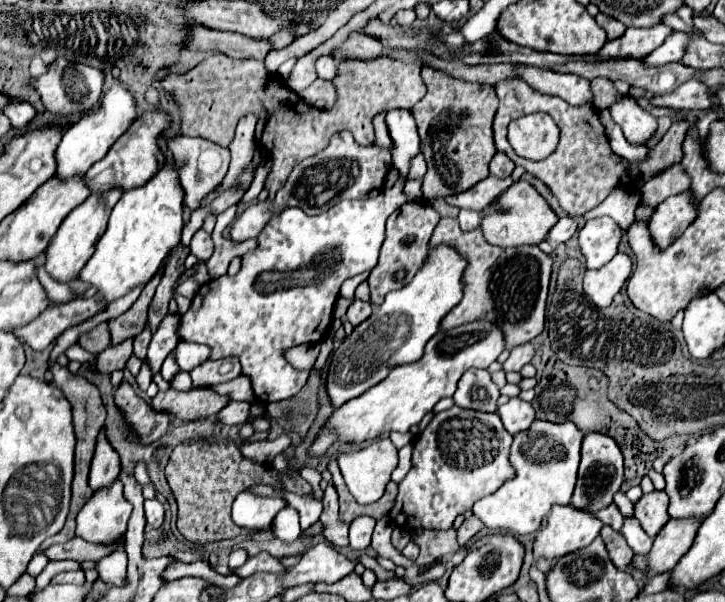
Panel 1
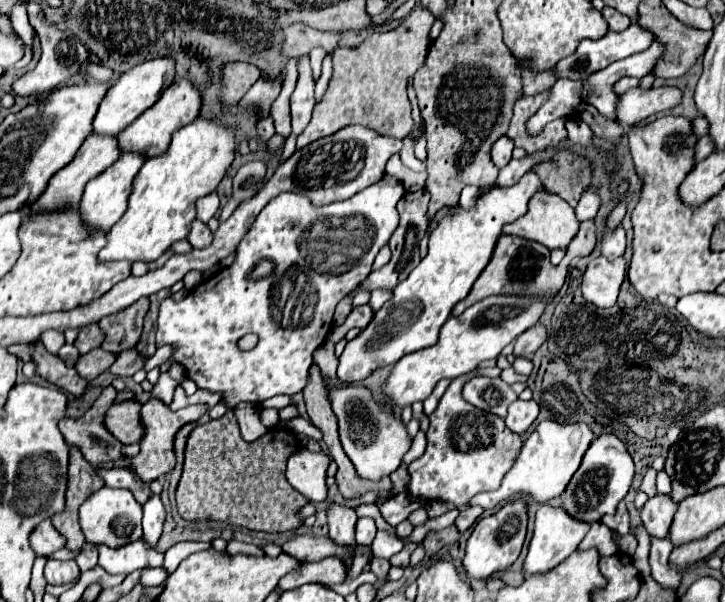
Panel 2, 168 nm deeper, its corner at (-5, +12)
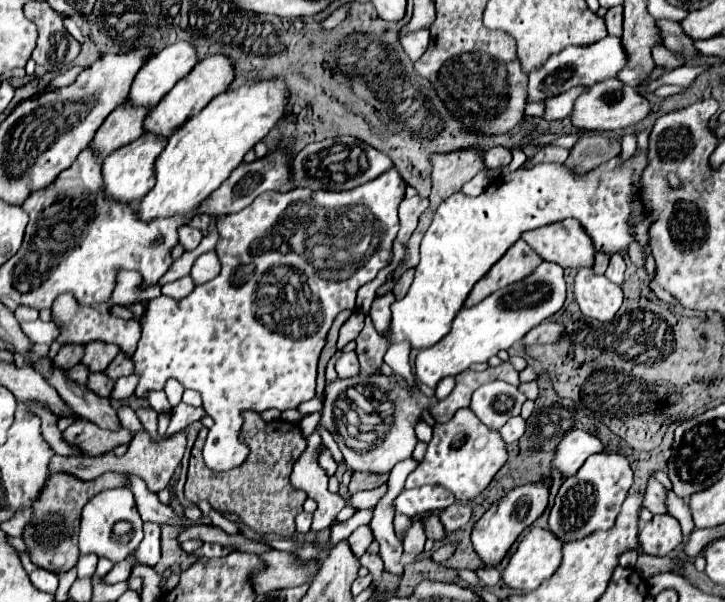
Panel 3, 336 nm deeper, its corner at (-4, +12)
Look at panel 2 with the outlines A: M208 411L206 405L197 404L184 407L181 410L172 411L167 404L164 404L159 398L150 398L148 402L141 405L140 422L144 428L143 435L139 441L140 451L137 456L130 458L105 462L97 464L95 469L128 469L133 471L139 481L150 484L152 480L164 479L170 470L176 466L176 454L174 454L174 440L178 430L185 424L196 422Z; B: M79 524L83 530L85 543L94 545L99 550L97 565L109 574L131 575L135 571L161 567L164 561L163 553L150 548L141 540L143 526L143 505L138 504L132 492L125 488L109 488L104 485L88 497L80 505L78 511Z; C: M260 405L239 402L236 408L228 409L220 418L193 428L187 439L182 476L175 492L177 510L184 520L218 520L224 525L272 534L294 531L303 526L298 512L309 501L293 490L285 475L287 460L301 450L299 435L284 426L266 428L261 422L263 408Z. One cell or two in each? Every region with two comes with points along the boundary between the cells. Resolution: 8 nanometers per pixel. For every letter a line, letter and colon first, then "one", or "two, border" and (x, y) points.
A: one
B: two, border (140, 540), (134, 540), (122, 547), (110, 547), (105, 544), (101, 544), (98, 547)
C: two, border (233, 409), (232, 411), (241, 437), (246, 441), (253, 441), (268, 431)

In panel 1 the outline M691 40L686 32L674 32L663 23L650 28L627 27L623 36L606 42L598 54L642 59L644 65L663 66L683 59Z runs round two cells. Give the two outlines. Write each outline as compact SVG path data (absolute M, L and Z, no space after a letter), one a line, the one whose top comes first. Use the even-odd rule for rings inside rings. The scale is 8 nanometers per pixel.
M659 23L650 28L627 27L620 38L606 42L598 54L612 58L642 59L667 41L674 31Z
M674 32L667 41L660 44L653 52L642 57L644 65L663 66L671 62L679 62L683 59L688 45L690 45L692 36L686 32Z

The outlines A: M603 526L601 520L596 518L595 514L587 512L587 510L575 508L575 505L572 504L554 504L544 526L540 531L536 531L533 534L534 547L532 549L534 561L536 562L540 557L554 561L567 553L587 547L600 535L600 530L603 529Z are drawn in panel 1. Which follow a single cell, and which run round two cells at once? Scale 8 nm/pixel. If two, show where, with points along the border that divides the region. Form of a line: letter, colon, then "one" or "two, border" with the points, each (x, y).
A: one

